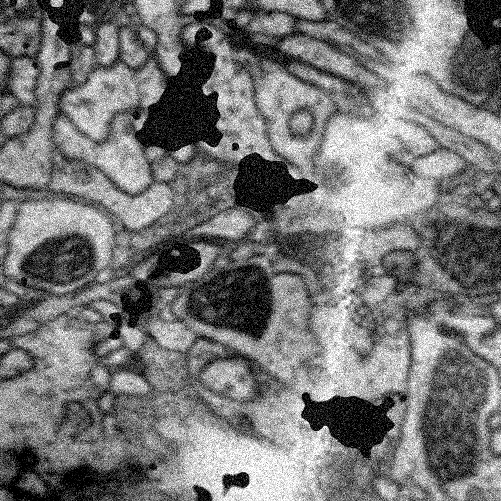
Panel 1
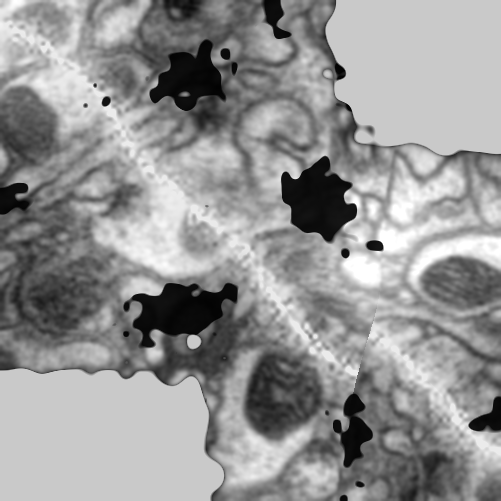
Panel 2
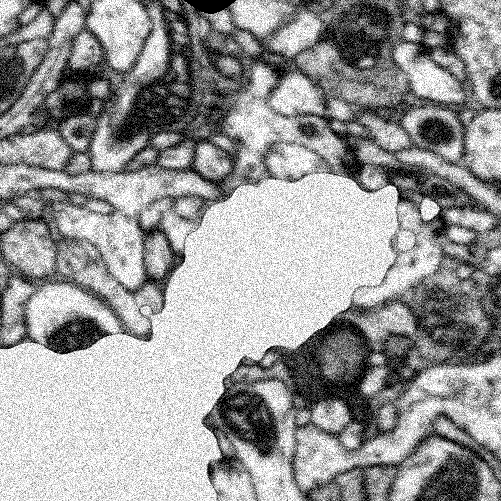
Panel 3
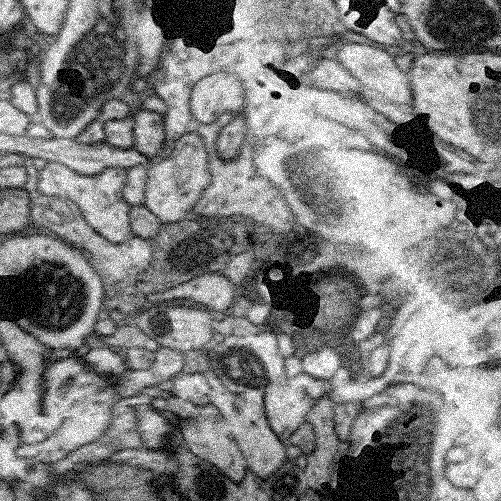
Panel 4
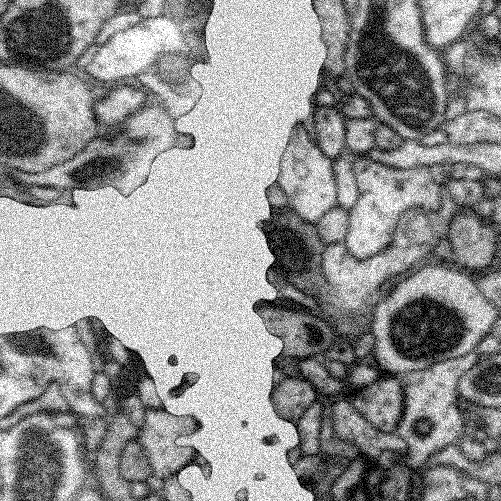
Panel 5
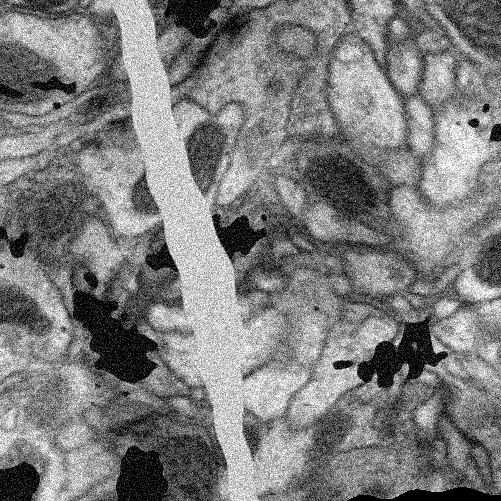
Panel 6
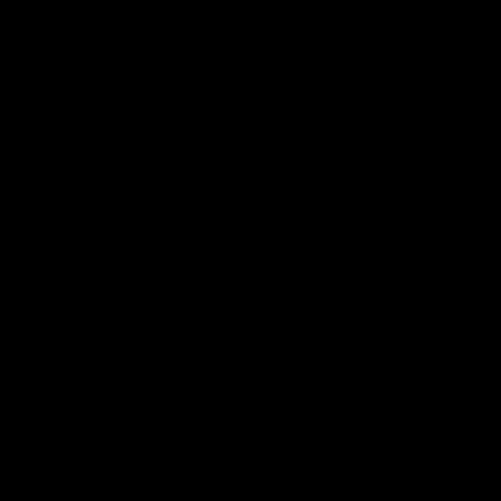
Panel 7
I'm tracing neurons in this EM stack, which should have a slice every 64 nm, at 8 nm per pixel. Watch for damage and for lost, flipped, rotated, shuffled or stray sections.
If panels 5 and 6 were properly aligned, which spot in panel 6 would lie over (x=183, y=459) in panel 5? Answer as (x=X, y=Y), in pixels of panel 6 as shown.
(x=254, y=360)

